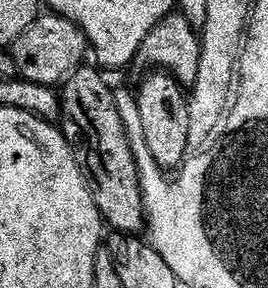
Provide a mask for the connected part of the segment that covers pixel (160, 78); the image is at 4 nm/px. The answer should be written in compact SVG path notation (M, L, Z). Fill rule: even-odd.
M152 72L148 79L141 84L140 90L135 91L138 104L138 116L142 124L142 136L146 140L146 148L150 156L165 172L179 171L184 158L188 154L190 140L190 105L189 95L171 74Z

